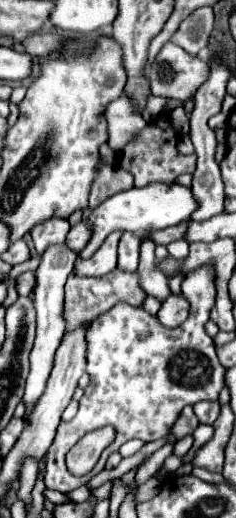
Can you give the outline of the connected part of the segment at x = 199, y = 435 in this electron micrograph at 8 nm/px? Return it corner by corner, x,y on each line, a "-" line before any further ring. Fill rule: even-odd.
199,424
192,434
194,443
192,448
183,457
184,463
190,463
194,458
194,453
207,441
209,441
214,433
212,425

